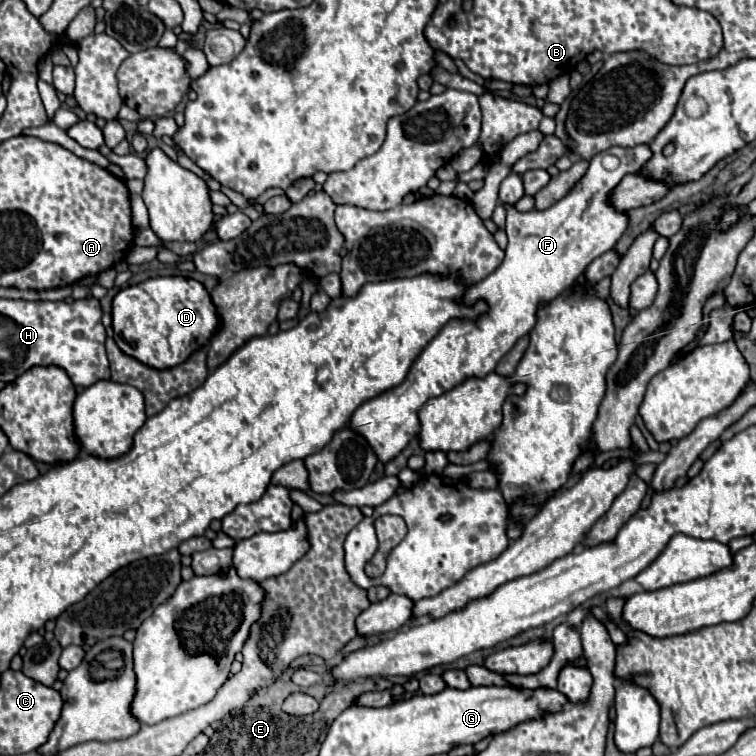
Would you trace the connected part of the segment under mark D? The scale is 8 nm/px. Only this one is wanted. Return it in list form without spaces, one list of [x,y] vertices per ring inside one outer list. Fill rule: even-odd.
[[[156,277],[118,291],[112,301],[112,325],[114,341],[126,355],[162,371],[184,363],[214,337],[214,331],[218,331],[218,311],[214,311],[214,303],[210,303],[210,295],[202,283],[186,277]]]

